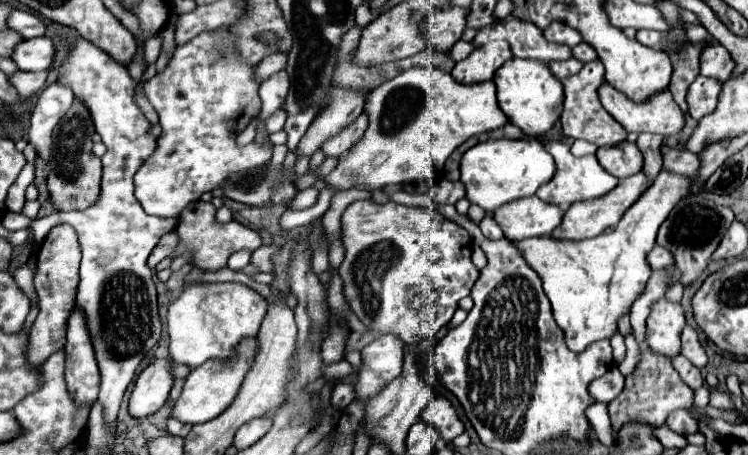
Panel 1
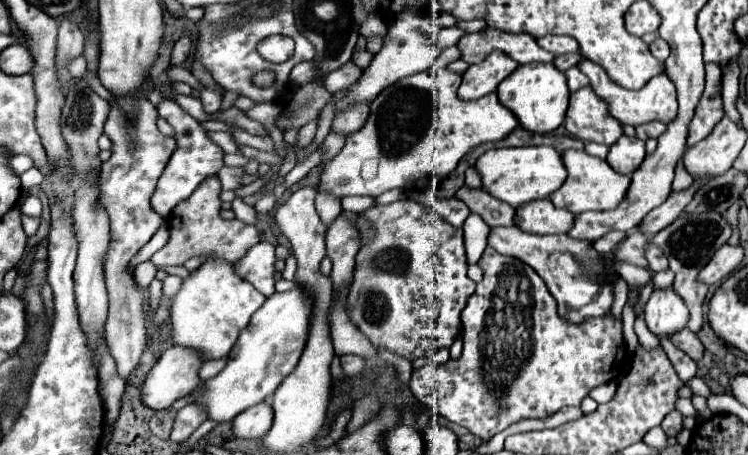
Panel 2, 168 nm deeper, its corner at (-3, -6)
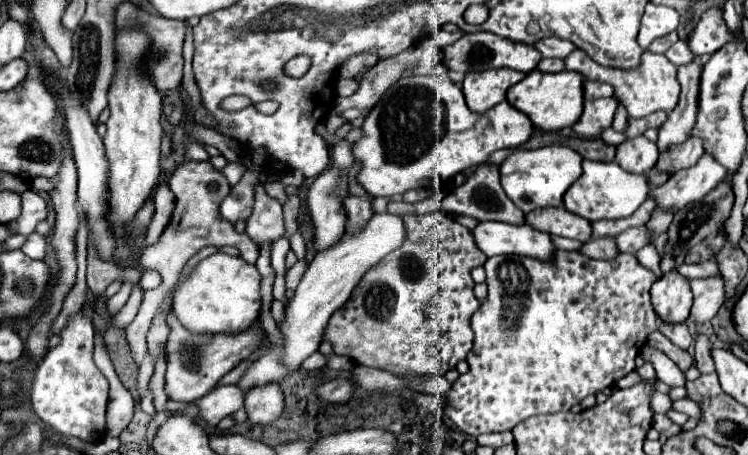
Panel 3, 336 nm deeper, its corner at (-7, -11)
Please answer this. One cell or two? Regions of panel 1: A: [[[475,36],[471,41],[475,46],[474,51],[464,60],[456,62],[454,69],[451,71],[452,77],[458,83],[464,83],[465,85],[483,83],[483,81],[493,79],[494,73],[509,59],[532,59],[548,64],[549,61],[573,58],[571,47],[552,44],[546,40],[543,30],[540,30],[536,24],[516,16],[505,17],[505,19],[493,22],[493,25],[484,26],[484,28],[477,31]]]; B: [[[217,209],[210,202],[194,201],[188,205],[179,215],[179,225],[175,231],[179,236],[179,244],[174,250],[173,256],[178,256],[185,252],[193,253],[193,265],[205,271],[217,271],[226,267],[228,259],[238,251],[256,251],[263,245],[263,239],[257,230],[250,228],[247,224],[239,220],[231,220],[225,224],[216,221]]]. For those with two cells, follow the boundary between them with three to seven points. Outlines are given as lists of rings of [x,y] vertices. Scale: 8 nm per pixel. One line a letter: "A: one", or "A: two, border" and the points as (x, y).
A: two, border (475, 47), (488, 41), (502, 39), (508, 44), (513, 57)
B: one

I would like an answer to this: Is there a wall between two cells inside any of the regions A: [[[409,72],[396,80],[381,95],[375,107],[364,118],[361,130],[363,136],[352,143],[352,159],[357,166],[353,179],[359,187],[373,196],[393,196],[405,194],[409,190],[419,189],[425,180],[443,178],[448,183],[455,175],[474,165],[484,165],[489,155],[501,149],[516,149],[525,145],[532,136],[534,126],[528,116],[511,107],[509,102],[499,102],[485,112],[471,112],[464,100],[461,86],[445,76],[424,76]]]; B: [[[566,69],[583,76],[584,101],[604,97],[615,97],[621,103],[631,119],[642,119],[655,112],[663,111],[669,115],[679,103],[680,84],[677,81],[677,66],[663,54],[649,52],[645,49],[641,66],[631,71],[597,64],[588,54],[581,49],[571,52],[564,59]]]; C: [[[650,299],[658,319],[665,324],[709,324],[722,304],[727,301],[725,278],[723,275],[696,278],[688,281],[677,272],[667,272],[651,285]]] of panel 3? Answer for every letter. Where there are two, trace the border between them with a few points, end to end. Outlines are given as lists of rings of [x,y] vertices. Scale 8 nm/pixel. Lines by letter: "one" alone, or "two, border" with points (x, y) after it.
A: one
B: two, border (584, 80), (604, 81), (613, 89), (614, 96)
C: two, border (690, 281), (689, 287), (692, 301), (689, 321)

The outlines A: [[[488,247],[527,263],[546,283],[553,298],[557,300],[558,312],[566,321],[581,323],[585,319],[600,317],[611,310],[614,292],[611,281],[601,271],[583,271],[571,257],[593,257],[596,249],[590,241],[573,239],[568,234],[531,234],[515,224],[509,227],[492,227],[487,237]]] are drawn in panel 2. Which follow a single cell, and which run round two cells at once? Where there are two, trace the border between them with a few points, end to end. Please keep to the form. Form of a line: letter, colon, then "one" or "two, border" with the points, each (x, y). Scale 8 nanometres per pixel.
A: one

